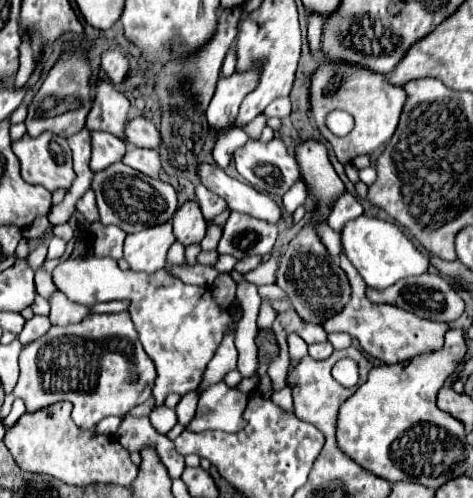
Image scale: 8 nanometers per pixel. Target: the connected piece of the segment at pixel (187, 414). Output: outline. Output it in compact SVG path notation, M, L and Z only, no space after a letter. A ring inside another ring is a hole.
M195 388L195 390L191 390L191 392L187 392L187 394L181 396L175 412L177 412L177 422L183 428L193 420L195 408L197 408L197 400L199 400L199 388Z

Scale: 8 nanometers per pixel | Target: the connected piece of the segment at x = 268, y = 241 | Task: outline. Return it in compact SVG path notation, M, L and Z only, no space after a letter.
M231 210L221 240L217 244L219 254L231 254L237 260L253 254L269 254L275 238L279 234L277 226L271 226L267 222L259 222L247 214Z

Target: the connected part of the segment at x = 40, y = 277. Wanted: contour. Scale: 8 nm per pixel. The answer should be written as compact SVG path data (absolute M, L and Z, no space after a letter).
M39 268L35 272L35 286L43 298L49 298L49 294L53 294L53 290L55 290L55 284L51 280L51 272L47 272L45 268Z

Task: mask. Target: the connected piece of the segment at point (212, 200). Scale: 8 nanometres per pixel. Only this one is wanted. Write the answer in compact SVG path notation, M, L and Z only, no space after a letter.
M199 184L195 188L195 196L197 196L197 204L199 204L205 220L211 220L213 216L217 216L217 214L227 210L227 202L223 198L219 198L217 194L209 192L203 184Z

